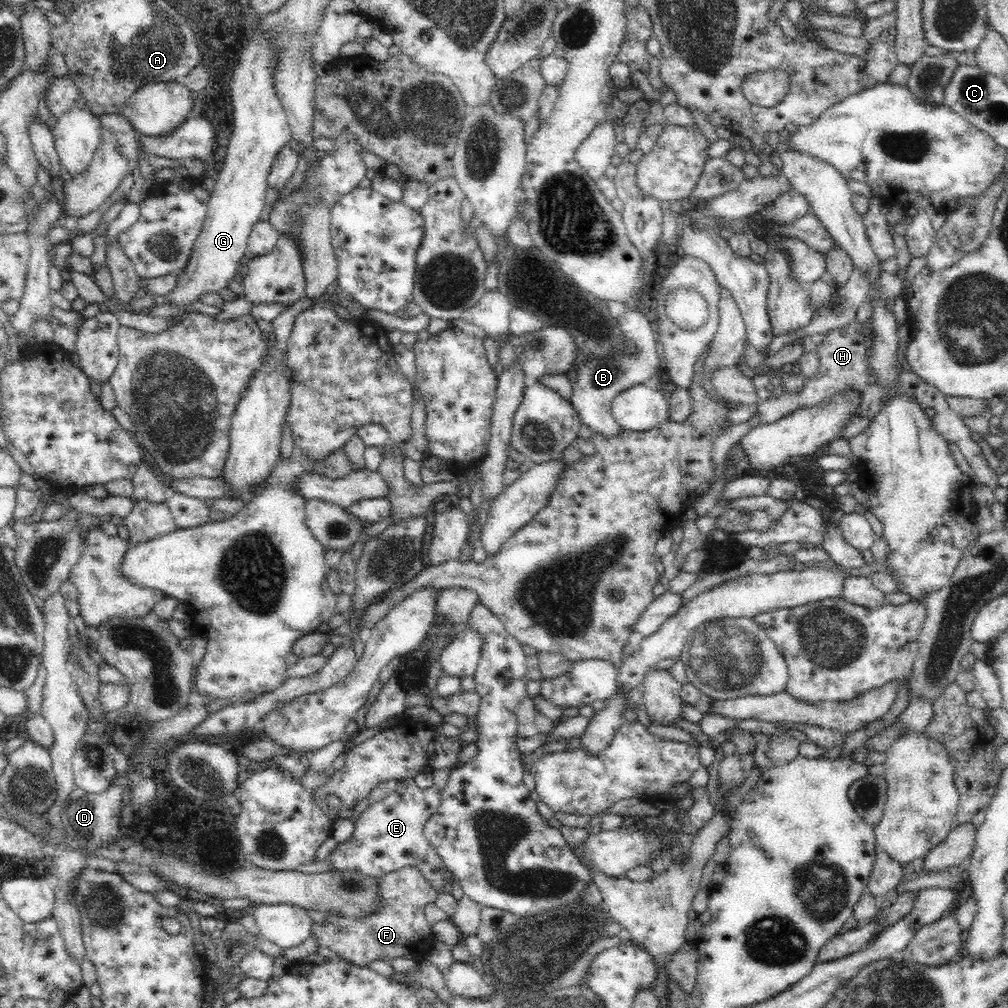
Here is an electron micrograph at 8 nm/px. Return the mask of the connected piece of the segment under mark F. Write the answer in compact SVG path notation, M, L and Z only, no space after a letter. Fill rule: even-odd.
M412 867L400 868L396 872L384 874L379 878L380 906L372 908L364 916L340 916L335 912L324 914L321 923L312 922L310 935L318 946L330 949L344 961L358 966L369 967L376 960L392 963L395 958L413 958L422 962L432 943L431 924L426 921L424 907L434 902L438 893Z

